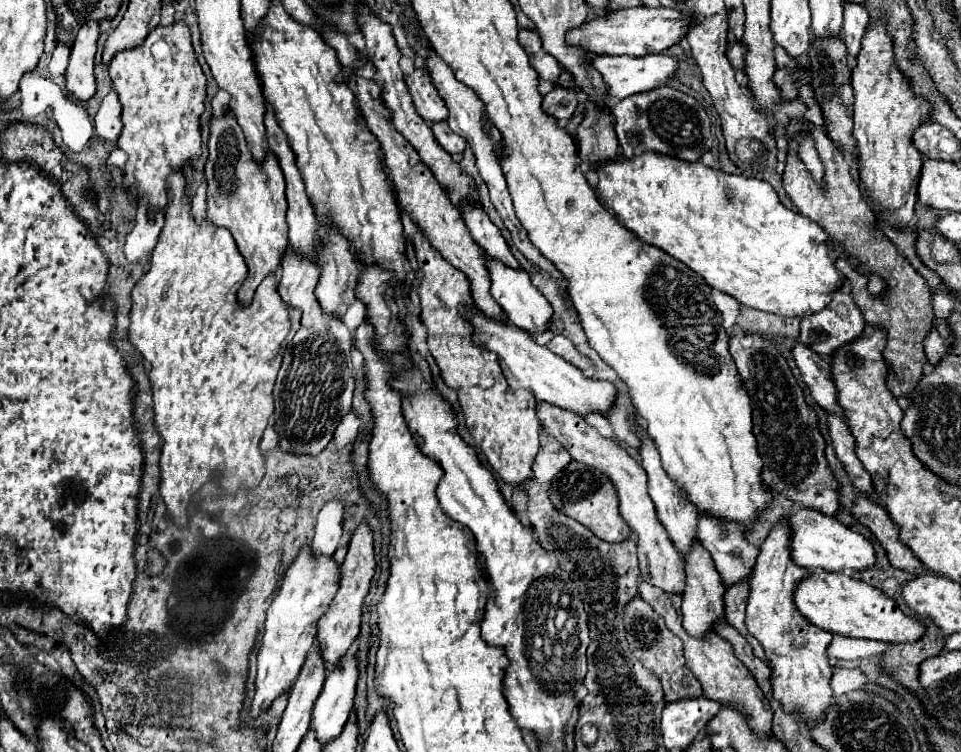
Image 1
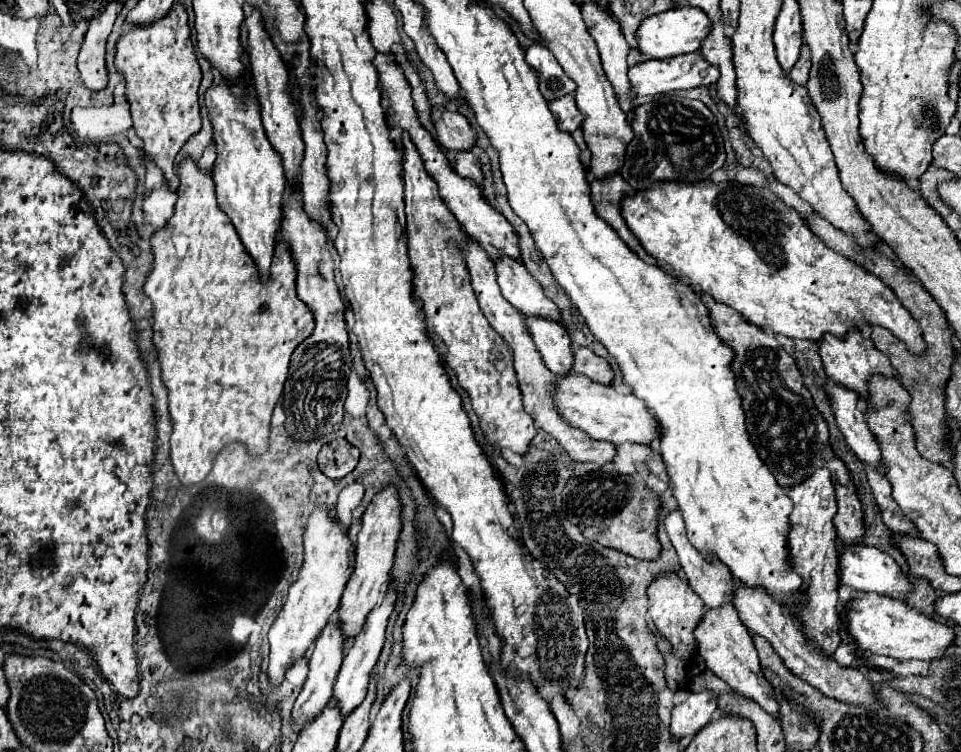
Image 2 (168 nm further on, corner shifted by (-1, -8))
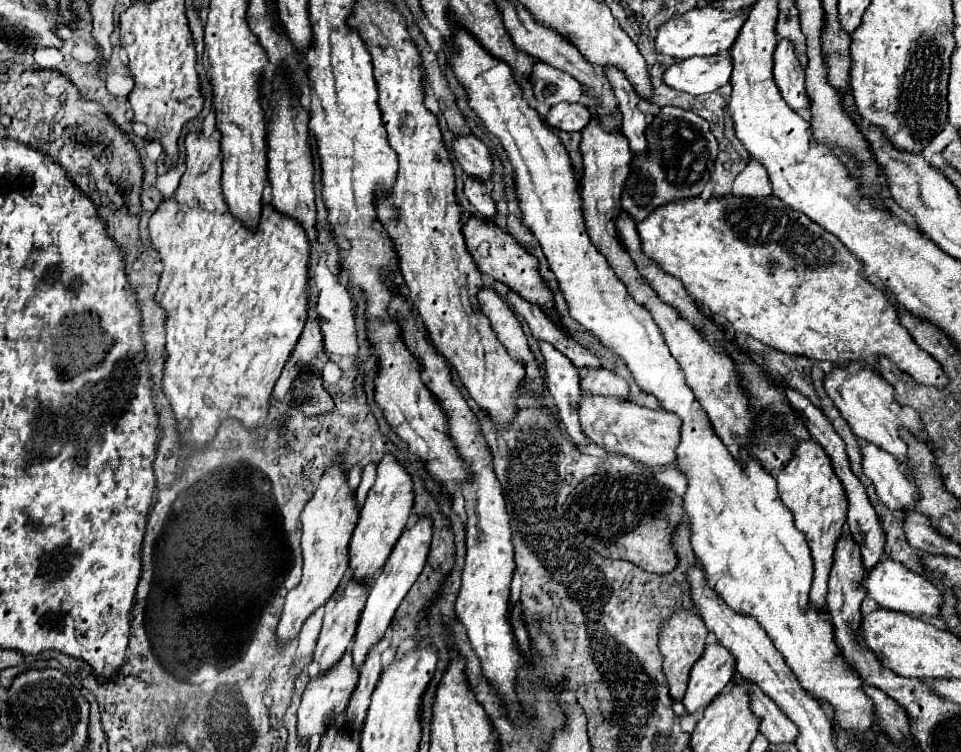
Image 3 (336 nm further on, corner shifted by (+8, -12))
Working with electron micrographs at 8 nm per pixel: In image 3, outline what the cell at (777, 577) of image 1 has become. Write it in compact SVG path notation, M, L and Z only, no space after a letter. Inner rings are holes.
M801 439L795 449L791 461L779 471L777 487L781 493L783 503L793 513L795 525L799 531L805 533L811 557L815 563L815 579L811 587L811 605L823 607L827 595L827 577L833 565L833 549L843 535L843 525L847 521L847 495L837 479L829 455L815 439Z

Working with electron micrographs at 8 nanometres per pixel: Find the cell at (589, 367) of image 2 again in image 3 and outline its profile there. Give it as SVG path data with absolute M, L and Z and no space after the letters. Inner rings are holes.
M589 369L581 379L583 395L611 395L619 399L629 399L629 385L623 377L609 369Z

